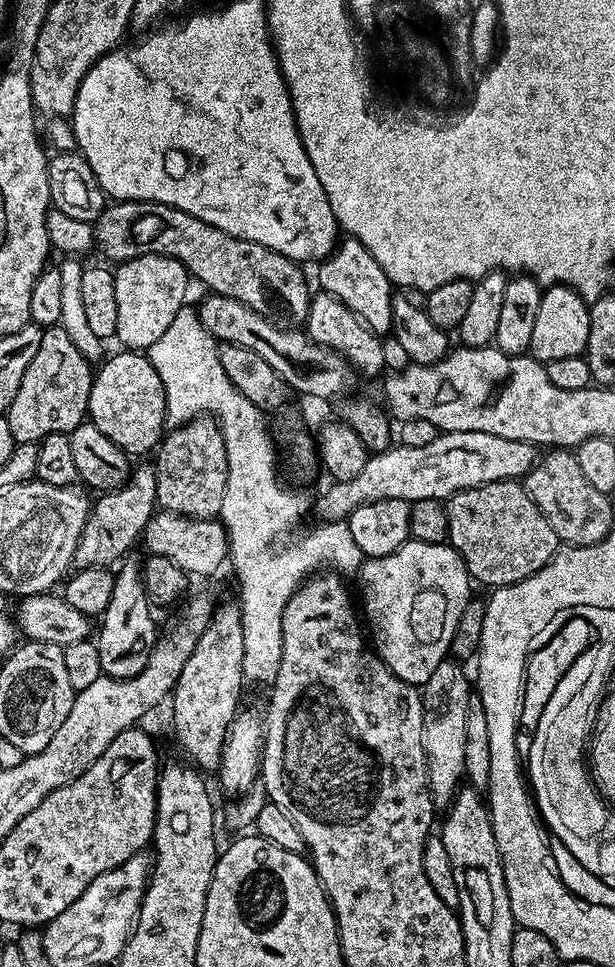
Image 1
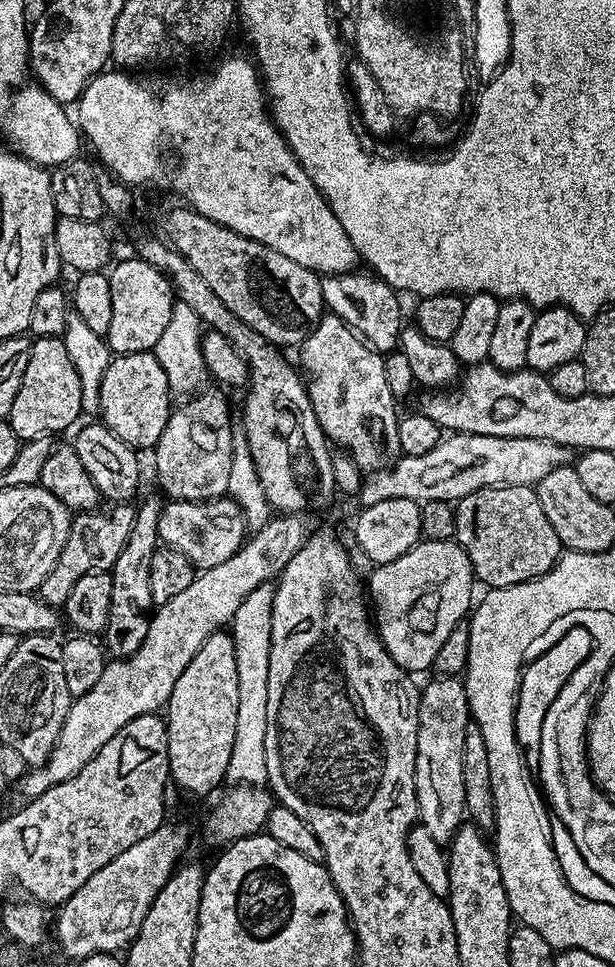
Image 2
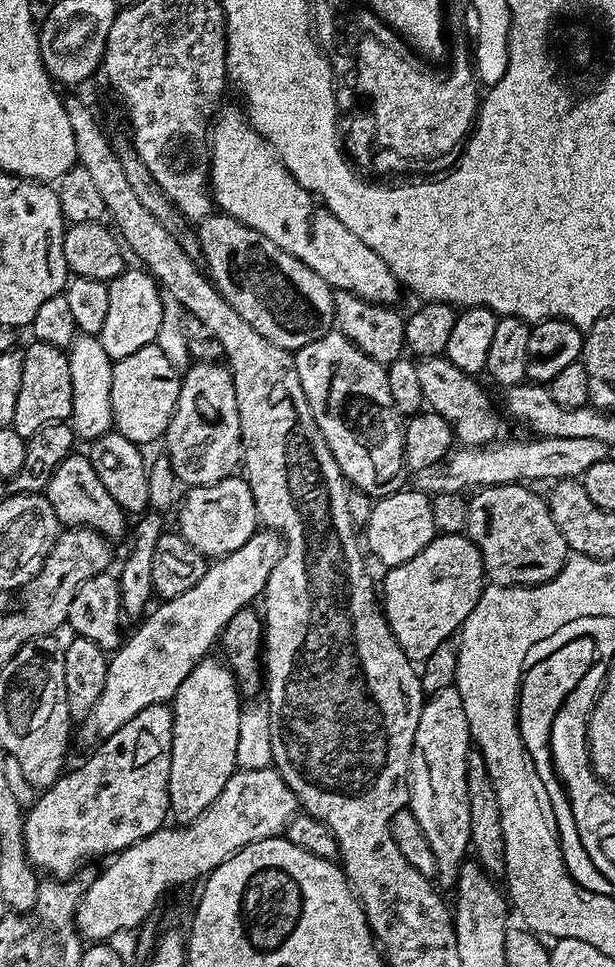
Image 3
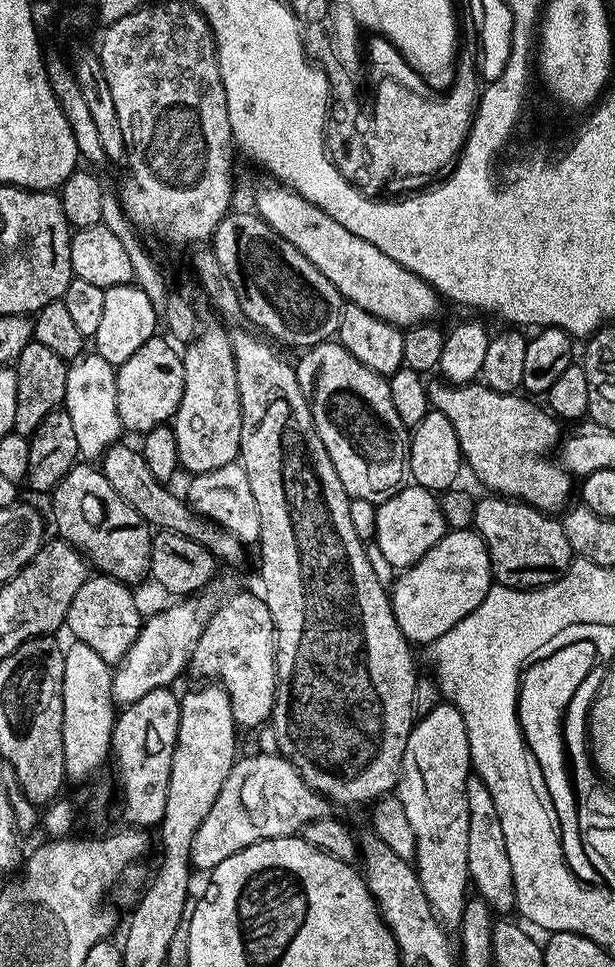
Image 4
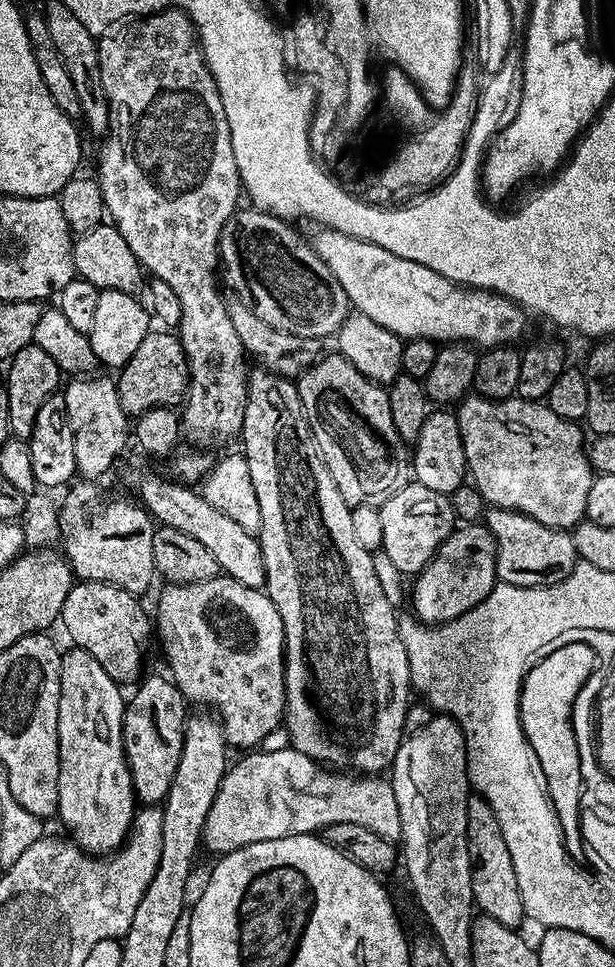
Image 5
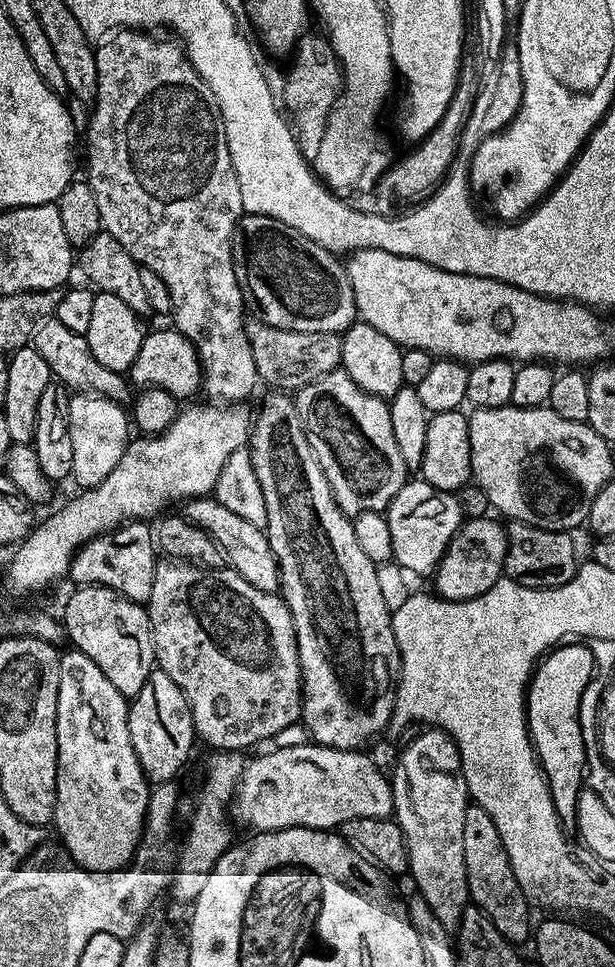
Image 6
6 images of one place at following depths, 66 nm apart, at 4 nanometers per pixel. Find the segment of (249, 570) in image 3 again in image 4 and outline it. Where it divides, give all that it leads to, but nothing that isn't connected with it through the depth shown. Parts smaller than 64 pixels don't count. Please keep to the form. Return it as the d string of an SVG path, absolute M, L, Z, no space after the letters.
M196 598L172 603L176 604L154 613L141 623L134 646L130 646L124 661L113 671L112 698L117 705L133 704L142 698L142 694L150 694L150 690L175 685L175 680L189 667L194 646L204 633L206 611Z

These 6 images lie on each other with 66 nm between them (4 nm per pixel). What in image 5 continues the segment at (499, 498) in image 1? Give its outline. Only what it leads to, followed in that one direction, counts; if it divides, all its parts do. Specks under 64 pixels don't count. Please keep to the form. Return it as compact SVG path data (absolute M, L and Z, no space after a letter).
M489 507L486 526L496 543L496 579L501 584L541 588L562 582L575 570L578 557L571 535L565 529L542 526L521 512Z

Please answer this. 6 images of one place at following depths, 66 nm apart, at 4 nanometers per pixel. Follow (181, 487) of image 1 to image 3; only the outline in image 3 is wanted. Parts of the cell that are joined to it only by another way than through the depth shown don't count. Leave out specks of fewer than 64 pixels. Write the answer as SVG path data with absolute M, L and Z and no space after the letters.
M196 362L183 373L178 406L162 437L174 474L181 485L197 488L222 482L241 467L238 398L234 394L232 373L223 363Z

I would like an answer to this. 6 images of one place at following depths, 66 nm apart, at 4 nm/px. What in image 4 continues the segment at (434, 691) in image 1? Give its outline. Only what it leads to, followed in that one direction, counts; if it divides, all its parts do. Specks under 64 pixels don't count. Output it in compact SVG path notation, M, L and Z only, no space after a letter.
M440 702L413 723L406 738L398 795L414 830L414 867L422 882L422 894L426 894L426 902L430 902L437 920L446 930L459 929L470 899L466 858L470 843L470 810L466 802L466 782L471 772L466 722L462 722L462 714L456 707Z

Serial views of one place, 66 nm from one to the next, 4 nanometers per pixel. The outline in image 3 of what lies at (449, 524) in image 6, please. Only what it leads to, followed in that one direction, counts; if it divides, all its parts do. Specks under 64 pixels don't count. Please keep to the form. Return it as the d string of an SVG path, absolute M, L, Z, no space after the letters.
M397 490L388 496L379 497L373 503L372 513L366 525L368 531L366 548L369 553L372 551L384 563L385 569L402 566L402 562L410 562L414 554L418 554L438 535L434 526L431 499L422 491L411 491Z

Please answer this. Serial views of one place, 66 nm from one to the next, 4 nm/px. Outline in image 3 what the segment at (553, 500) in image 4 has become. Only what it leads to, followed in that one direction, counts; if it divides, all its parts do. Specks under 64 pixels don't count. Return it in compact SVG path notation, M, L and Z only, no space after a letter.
M444 355L417 359L416 369L425 405L442 418L446 418L455 439L461 445L491 445L505 435L505 417L492 409L492 400L488 397L487 390L476 381L479 379L475 375L458 370L458 366L454 366L454 362L450 362Z

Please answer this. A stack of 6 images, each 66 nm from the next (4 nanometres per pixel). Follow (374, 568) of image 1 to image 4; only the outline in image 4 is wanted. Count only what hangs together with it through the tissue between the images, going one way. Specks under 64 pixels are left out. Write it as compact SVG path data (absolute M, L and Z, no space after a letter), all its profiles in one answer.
M458 528L445 531L444 537L434 545L416 564L403 569L399 573L396 585L391 585L390 599L392 601L392 613L402 630L402 634L413 646L427 646L432 644L446 630L453 628L466 614L470 614L480 603L482 598L493 586L492 563L486 542L472 528Z

